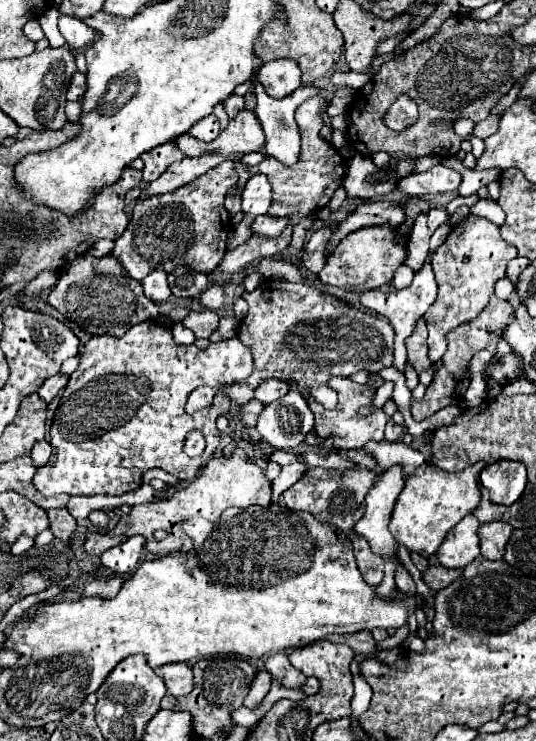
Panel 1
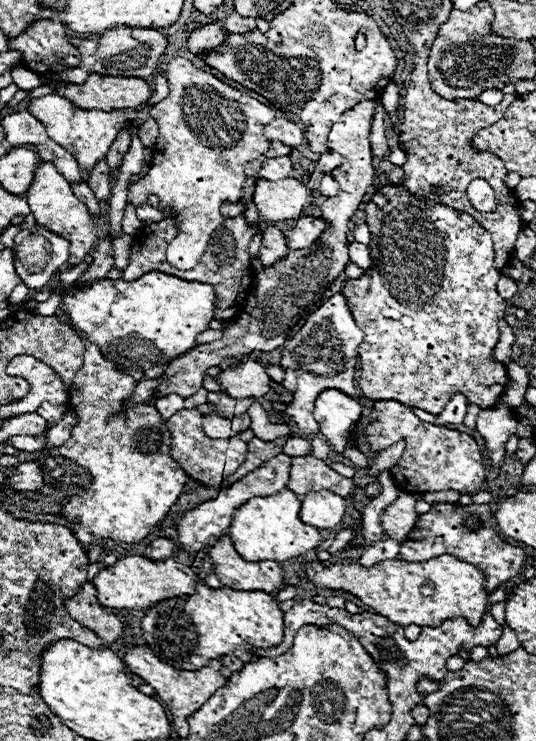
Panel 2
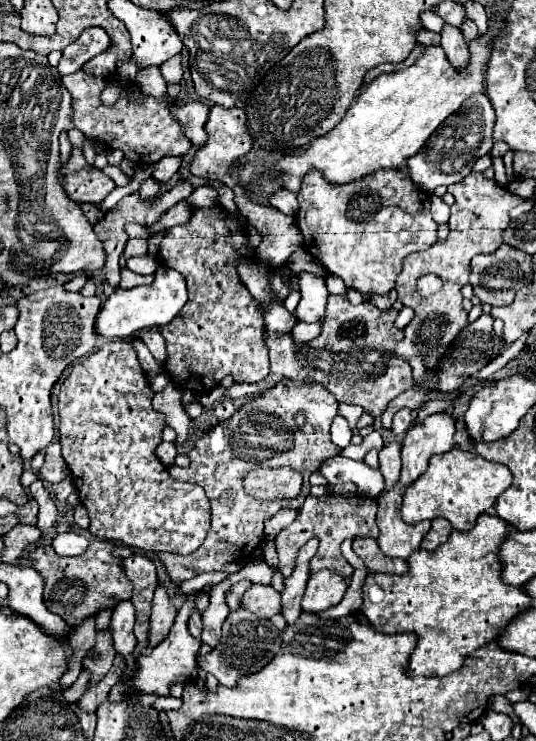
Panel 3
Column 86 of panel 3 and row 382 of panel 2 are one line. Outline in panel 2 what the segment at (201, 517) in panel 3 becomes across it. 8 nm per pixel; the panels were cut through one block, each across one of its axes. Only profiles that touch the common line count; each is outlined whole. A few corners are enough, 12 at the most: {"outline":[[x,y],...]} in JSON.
{"outline":[[402,184],[340,290],[362,396],[494,406],[506,300],[472,216]]}

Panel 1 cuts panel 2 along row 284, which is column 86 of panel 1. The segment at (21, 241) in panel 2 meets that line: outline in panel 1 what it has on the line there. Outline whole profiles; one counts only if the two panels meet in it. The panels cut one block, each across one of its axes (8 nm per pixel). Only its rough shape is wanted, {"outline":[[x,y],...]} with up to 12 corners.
{"outline":[[60,14],[58,30],[72,50],[82,50],[96,30]]}

